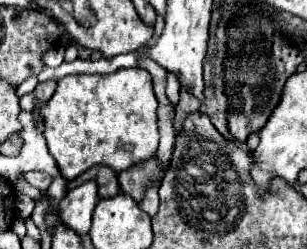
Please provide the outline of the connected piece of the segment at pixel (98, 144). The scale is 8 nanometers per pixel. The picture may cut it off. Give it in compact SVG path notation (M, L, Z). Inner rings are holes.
M120 68L114 74L64 76L58 80L56 92L48 104L38 106L44 120L44 138L48 142L48 150L62 170L62 176L68 180L74 180L94 164L104 164L114 172L122 172L126 166L132 166L134 162L142 162L142 158L156 154L160 140L156 126L156 108L158 100L152 90L152 76L142 68Z

